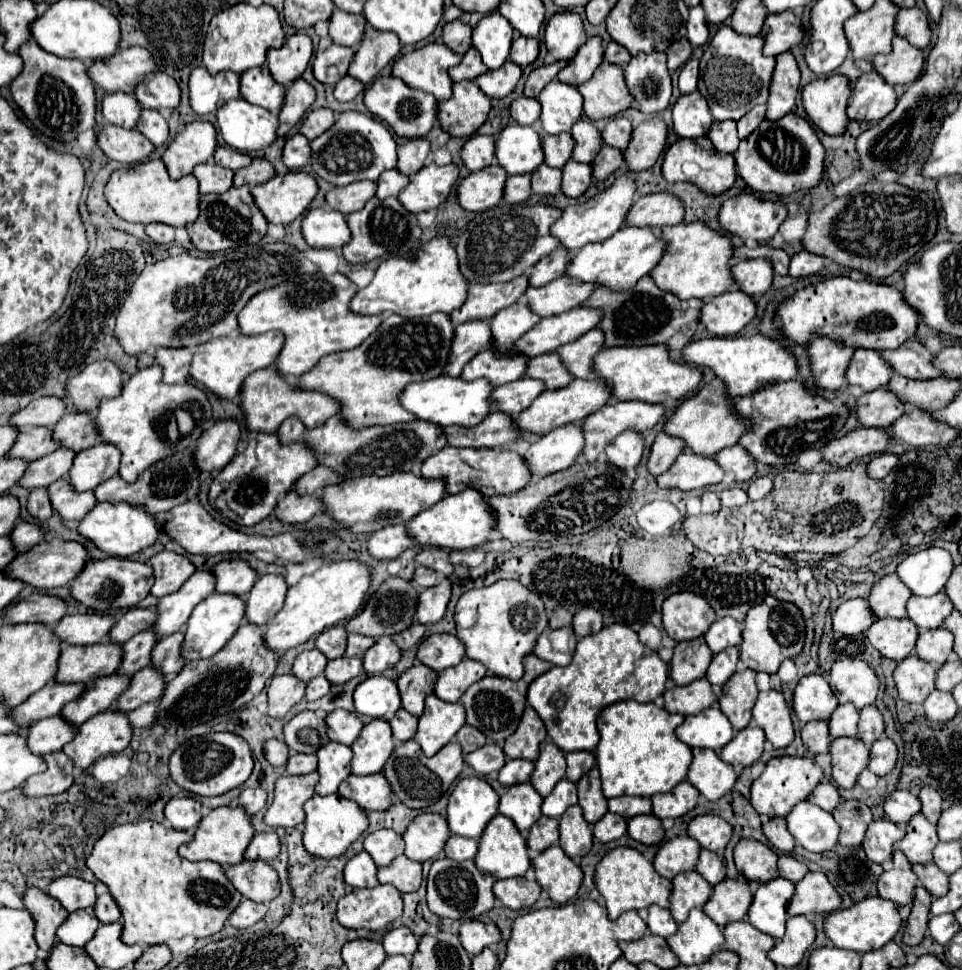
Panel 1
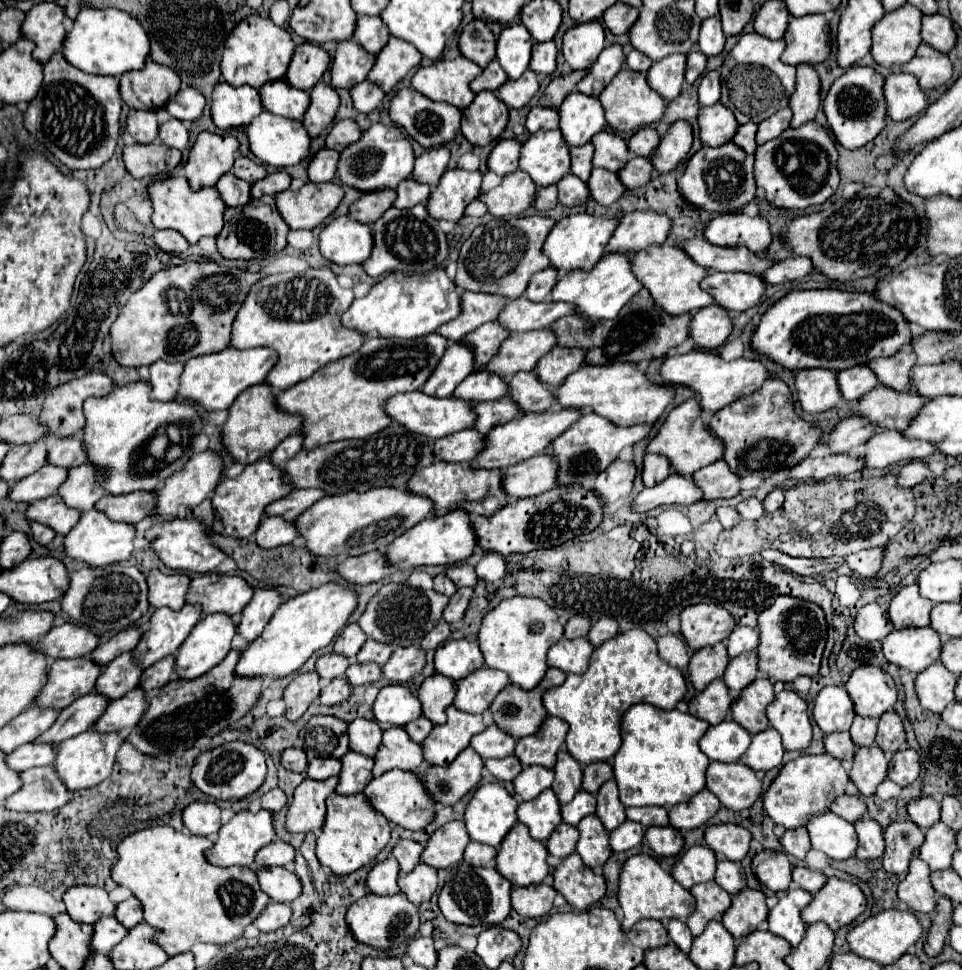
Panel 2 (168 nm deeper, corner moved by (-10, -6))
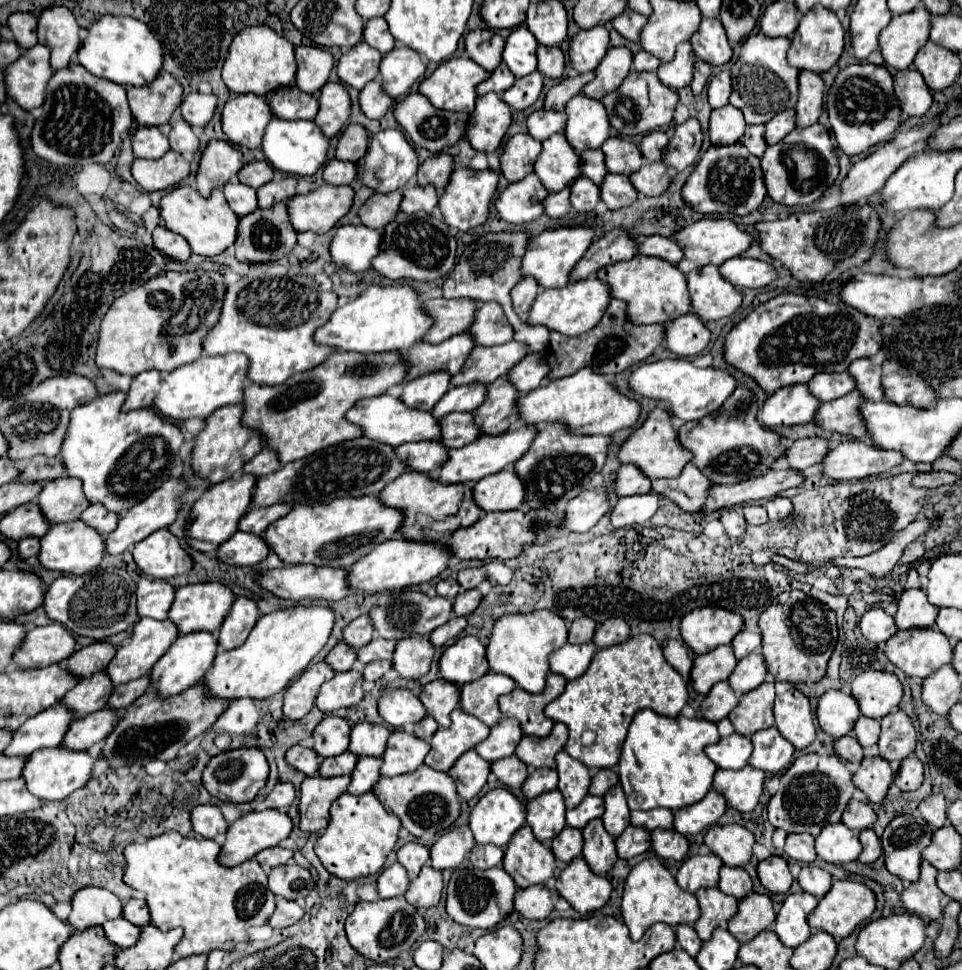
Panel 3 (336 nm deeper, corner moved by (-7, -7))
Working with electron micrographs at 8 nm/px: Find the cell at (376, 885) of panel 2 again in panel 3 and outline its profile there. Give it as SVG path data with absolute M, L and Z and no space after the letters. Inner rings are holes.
M395 863L387 869L383 869L383 873L377 879L377 885L379 885L379 895L383 899L405 895L405 891L409 889L409 875L403 865Z

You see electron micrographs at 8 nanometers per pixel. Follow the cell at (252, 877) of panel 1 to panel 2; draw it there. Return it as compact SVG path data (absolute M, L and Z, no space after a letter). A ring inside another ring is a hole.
M270 866L270 868L256 868L260 890L266 892L274 902L292 902L300 896L302 886L294 872L282 868L282 866Z

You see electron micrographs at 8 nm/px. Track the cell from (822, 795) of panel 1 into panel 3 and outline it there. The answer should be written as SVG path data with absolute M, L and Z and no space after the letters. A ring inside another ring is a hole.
M849 801L845 813L843 813L843 823L849 827L849 829L869 829L873 827L877 819L877 813L873 811L873 807L869 803L859 803L859 801Z

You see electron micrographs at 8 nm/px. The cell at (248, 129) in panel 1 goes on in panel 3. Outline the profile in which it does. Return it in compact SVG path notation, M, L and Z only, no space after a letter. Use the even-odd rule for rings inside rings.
M273 117L263 137L263 153L267 161L275 169L291 175L301 177L315 175L325 165L327 151L329 151L329 137L325 137L323 131L313 121L283 121Z

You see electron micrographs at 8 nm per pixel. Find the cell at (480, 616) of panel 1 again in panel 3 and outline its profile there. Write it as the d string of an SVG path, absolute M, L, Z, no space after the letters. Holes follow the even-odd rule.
M533 611L525 615L505 615L495 627L487 645L487 659L495 673L515 679L527 693L541 693L549 675L549 655L567 643L565 619L553 611Z

